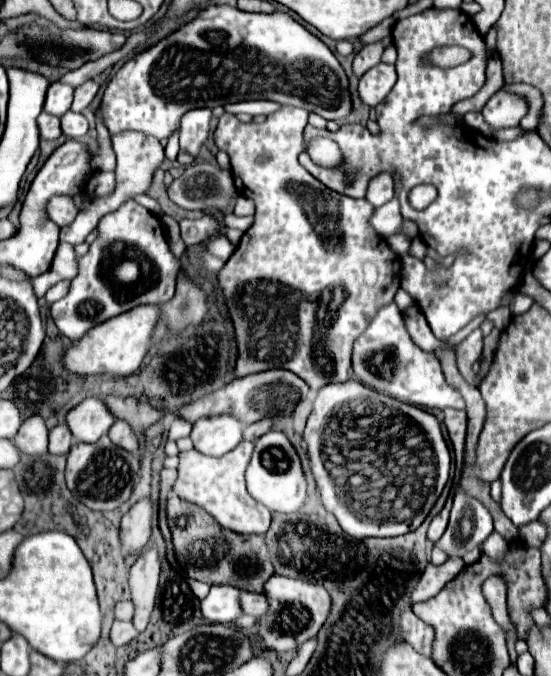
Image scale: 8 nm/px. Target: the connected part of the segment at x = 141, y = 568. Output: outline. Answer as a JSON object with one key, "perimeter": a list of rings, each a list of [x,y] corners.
{"perimeter":[[[156,548],[144,550],[130,568],[130,592],[134,602],[132,624],[138,632],[144,632],[144,628],[148,626],[154,608],[154,598],[158,592],[158,574],[160,562]]]}

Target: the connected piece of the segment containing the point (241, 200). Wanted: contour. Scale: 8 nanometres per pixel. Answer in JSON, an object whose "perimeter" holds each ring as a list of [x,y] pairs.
{"perimeter":[[[238,196],[236,206],[234,206],[236,216],[252,216],[254,214],[254,202],[246,196]]]}

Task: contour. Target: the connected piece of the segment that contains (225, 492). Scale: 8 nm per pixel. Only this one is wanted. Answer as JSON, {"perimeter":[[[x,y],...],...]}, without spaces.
{"perimeter":[[[240,442],[238,448],[232,452],[216,458],[200,454],[198,450],[180,452],[180,464],[178,464],[178,478],[172,486],[172,490],[186,502],[196,504],[204,512],[208,512],[222,528],[228,528],[236,534],[264,534],[270,526],[270,510],[256,502],[246,492],[244,482],[244,470],[250,462],[254,450],[254,442]]]}

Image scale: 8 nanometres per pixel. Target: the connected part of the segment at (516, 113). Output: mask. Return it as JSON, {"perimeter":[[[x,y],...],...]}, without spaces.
{"perimeter":[[[498,90],[482,108],[486,122],[492,128],[508,128],[518,126],[518,122],[528,112],[528,100],[506,90]]]}

